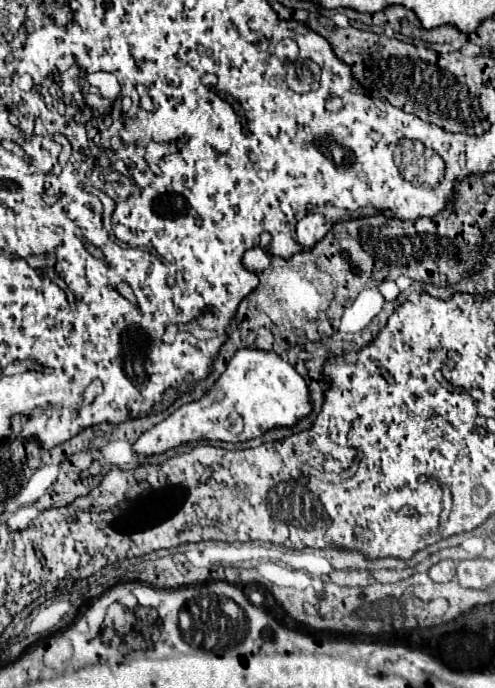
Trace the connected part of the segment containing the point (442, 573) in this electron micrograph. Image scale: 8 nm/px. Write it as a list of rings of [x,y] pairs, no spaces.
[[[444,559],[440,563],[436,563],[434,567],[430,567],[428,571],[430,579],[436,581],[436,583],[446,583],[446,581],[452,581],[454,575],[456,575],[456,563],[450,561],[450,559]]]

